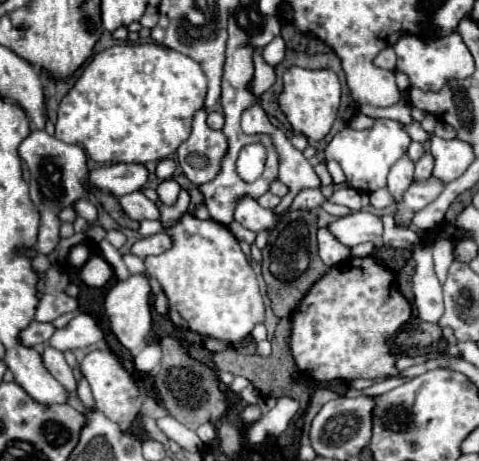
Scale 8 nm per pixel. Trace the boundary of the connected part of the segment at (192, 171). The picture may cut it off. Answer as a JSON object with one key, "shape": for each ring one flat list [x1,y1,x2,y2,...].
{"shape":[[205,109,195,113,191,135,177,149,177,161,185,177,195,185,209,183,217,175,221,157,225,155,225,135,209,129,205,117]]}

